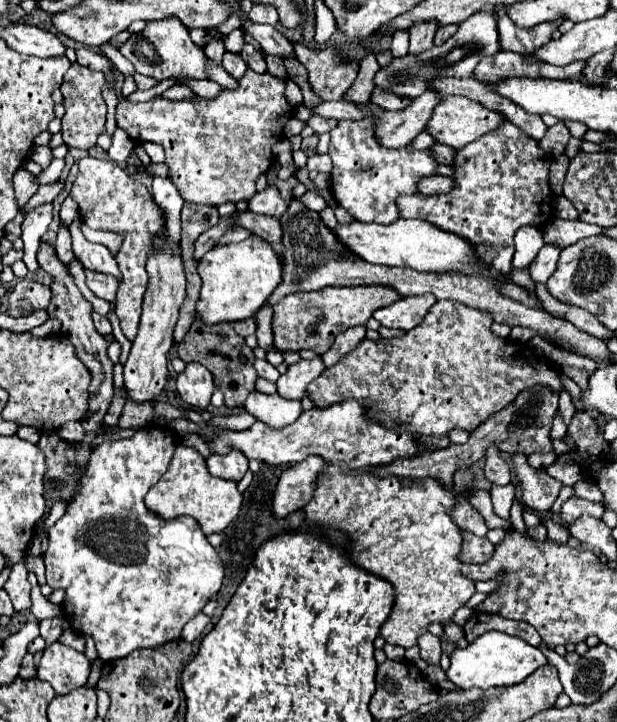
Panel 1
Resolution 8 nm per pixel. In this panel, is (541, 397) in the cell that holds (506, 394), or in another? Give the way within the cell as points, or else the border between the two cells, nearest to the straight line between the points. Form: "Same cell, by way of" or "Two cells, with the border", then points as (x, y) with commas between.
Two cells, with the border (481, 425), (493, 414), (499, 413), (506, 407), (514, 404), (519, 394), (524, 392), (524, 389), (534, 388), (534, 385), (543, 385), (561, 394)

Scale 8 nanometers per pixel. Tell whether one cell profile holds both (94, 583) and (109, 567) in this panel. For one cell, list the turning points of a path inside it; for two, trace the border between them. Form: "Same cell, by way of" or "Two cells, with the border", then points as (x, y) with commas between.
Same cell, by way of (103, 575)

